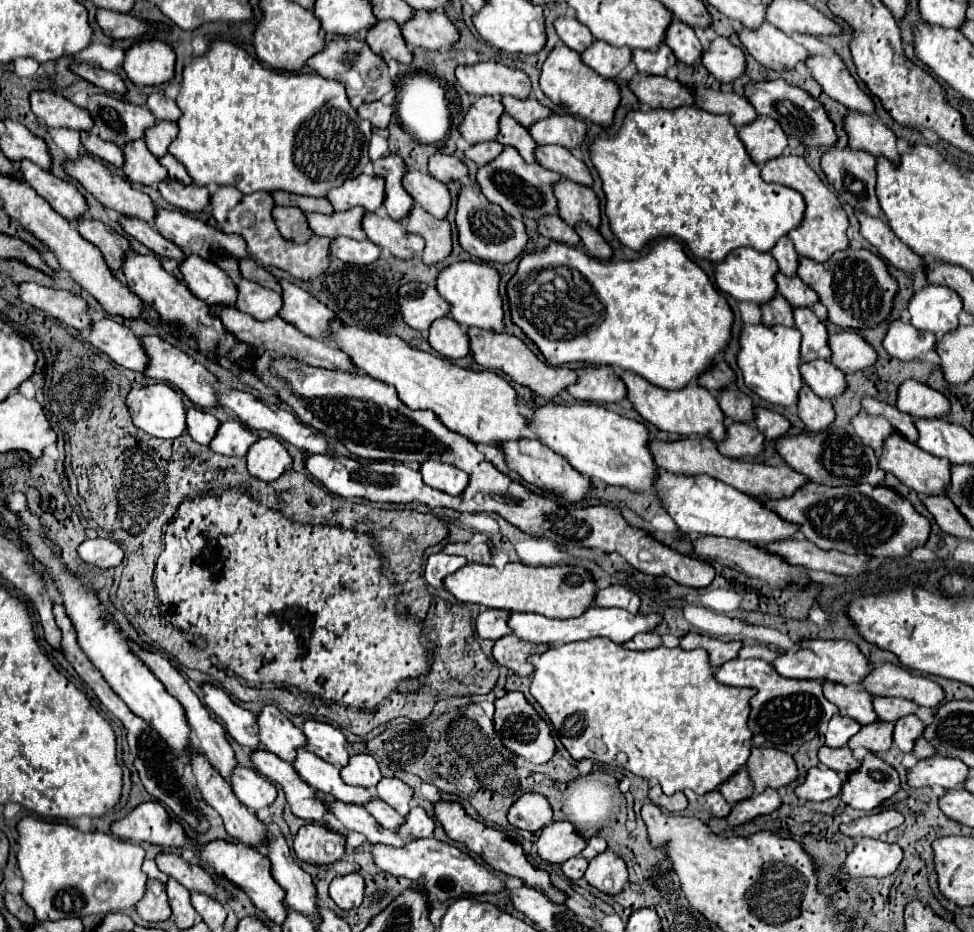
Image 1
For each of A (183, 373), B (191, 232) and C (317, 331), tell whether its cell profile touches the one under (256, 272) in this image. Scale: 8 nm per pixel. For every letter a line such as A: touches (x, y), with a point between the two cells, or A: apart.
A: apart
B: touches (242, 261)
C: touches (281, 286)

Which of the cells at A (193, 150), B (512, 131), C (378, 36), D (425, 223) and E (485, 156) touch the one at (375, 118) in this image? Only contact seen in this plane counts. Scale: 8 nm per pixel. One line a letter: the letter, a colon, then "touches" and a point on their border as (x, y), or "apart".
A: touches (364, 118)
B: apart
C: apart
D: apart
E: apart

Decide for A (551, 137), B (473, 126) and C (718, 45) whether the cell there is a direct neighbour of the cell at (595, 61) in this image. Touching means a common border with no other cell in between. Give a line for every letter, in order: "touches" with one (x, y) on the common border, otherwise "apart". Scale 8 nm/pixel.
A: apart
B: apart
C: apart

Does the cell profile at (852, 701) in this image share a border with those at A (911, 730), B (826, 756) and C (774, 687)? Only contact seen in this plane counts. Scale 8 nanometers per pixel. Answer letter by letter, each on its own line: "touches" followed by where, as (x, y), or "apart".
A: apart
B: apart
C: touches (827, 698)

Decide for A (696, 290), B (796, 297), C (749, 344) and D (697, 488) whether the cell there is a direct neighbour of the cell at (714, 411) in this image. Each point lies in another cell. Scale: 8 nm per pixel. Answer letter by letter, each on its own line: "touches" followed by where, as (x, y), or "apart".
A: touches (655, 384)
B: apart
C: apart
D: apart

